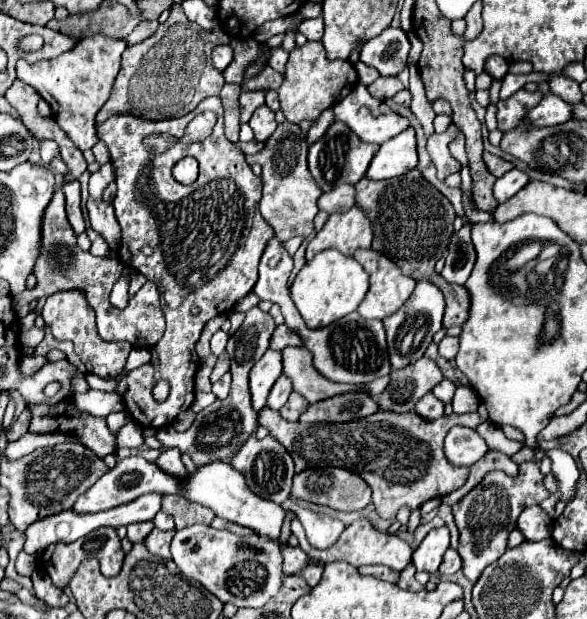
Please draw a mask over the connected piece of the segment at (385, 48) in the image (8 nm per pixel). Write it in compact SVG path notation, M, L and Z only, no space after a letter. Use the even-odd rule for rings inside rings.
M387 28L377 38L371 38L361 48L361 60L367 66L373 66L381 72L381 76L397 76L405 64L409 54L409 38L403 28Z

